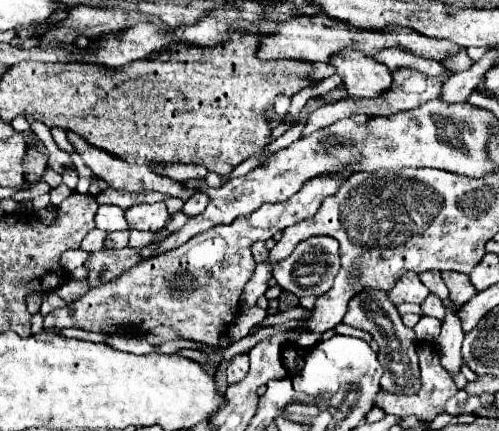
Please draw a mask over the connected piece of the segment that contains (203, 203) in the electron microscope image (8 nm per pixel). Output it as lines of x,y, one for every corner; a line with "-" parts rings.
199,191
199,193
195,193
189,201
185,201
185,205
183,205
183,213
185,215
189,215
189,217
195,217
195,215
199,215
205,207
207,207
207,203
209,203
209,197
207,195
203,195
203,191

